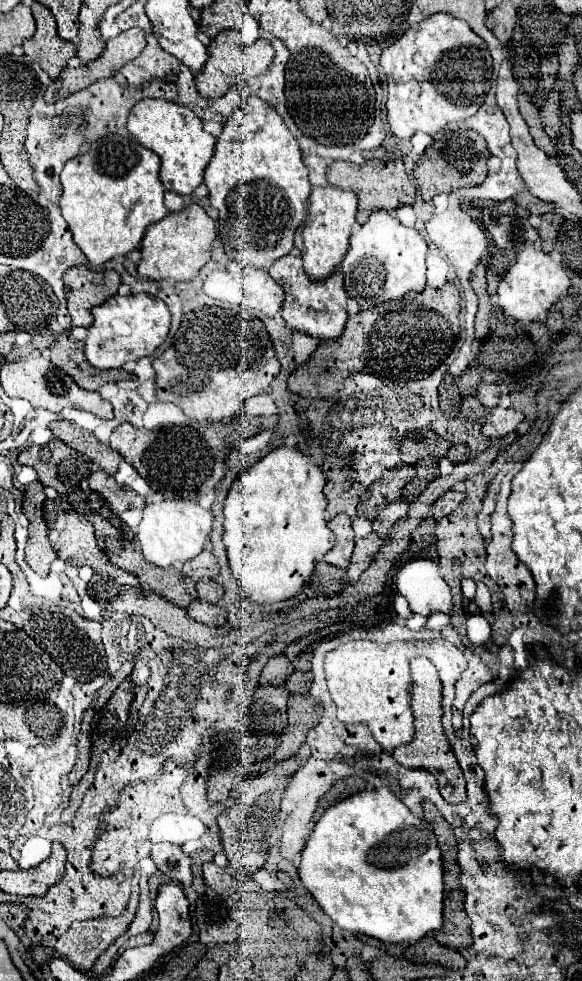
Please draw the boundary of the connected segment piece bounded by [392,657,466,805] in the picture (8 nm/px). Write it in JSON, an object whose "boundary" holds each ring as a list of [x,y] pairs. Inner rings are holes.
{"boundary":[[[416,657],[410,663],[412,667],[412,711],[414,711],[414,725],[416,725],[416,737],[412,743],[398,747],[392,757],[406,769],[424,769],[430,771],[440,785],[440,793],[442,797],[452,803],[458,805],[462,801],[466,801],[466,781],[462,775],[462,769],[452,753],[450,741],[444,735],[442,729],[442,683],[438,677],[436,667],[432,665],[430,659],[426,657]]]}

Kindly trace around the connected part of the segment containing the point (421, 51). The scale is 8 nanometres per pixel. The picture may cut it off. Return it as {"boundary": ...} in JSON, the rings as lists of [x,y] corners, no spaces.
{"boundary":[[[436,13],[410,27],[398,41],[386,47],[380,55],[380,65],[392,81],[388,83],[388,125],[396,137],[412,137],[418,131],[436,135],[452,121],[464,121],[472,117],[484,103],[492,83],[492,57],[486,43],[468,27],[468,23],[448,15]]]}

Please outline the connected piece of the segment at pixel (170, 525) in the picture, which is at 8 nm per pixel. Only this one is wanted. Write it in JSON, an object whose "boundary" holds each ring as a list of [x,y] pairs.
{"boundary":[[[166,499],[162,503],[144,507],[136,539],[140,543],[140,551],[146,557],[146,561],[166,569],[190,561],[204,549],[206,537],[212,531],[212,521],[214,521],[212,513],[208,509],[202,509],[196,501]]]}

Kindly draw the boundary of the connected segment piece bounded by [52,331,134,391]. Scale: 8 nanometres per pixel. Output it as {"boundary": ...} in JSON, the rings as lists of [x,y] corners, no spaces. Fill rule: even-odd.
{"boundary":[[[64,331],[52,345],[52,363],[60,367],[64,373],[68,373],[82,389],[90,391],[98,391],[104,383],[110,381],[134,379],[134,375],[126,373],[124,369],[94,369],[84,357],[84,345],[76,341],[68,331]]]}

